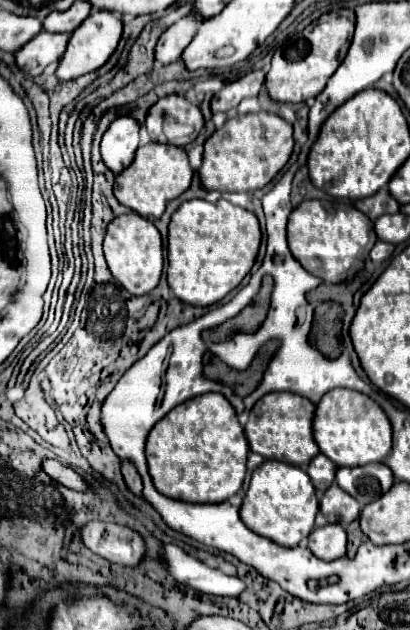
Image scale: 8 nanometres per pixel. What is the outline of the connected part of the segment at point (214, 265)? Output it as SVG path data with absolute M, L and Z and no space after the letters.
M224 199L218 203L184 201L168 225L168 285L172 293L198 307L218 303L250 273L260 241L260 223L252 211Z

